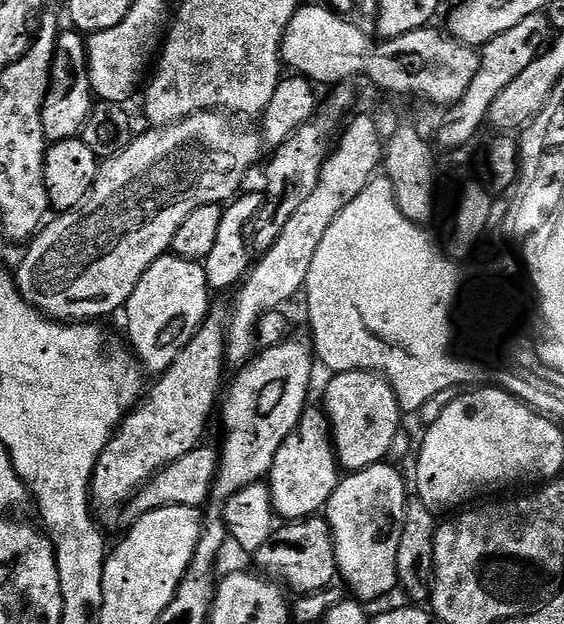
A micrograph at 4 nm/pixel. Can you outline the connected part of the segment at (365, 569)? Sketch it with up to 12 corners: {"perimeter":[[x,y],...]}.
{"perimeter":[[382,461],[325,507],[338,573],[367,604],[396,589],[409,482]]}

